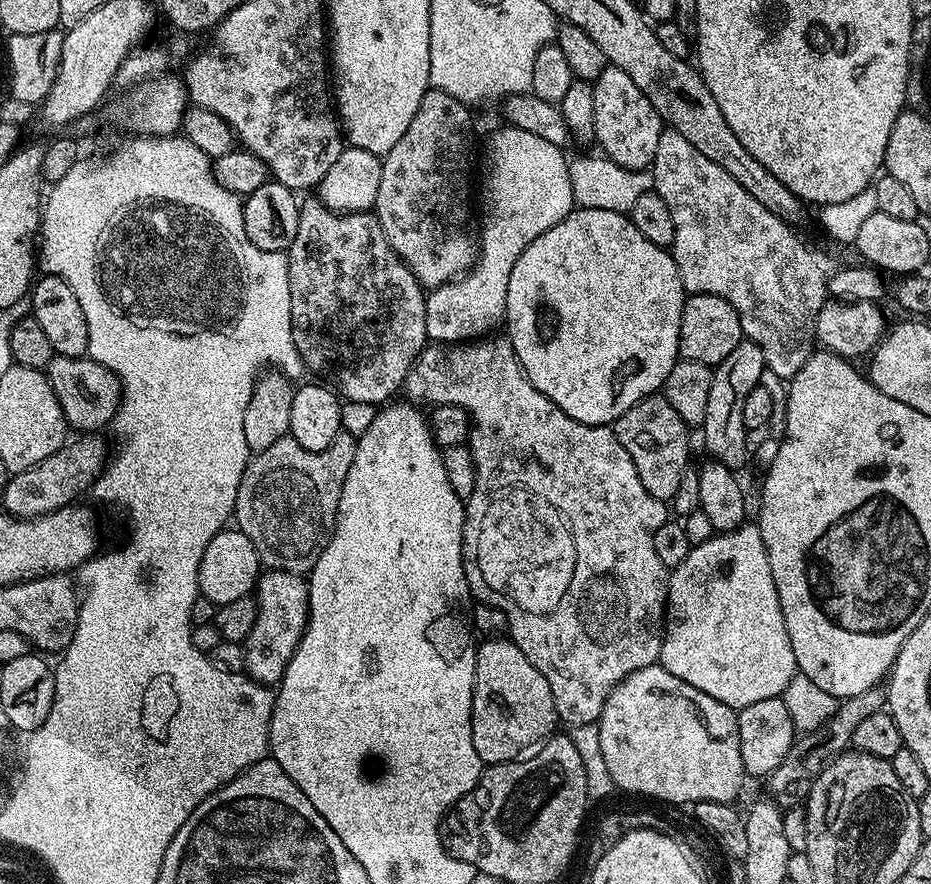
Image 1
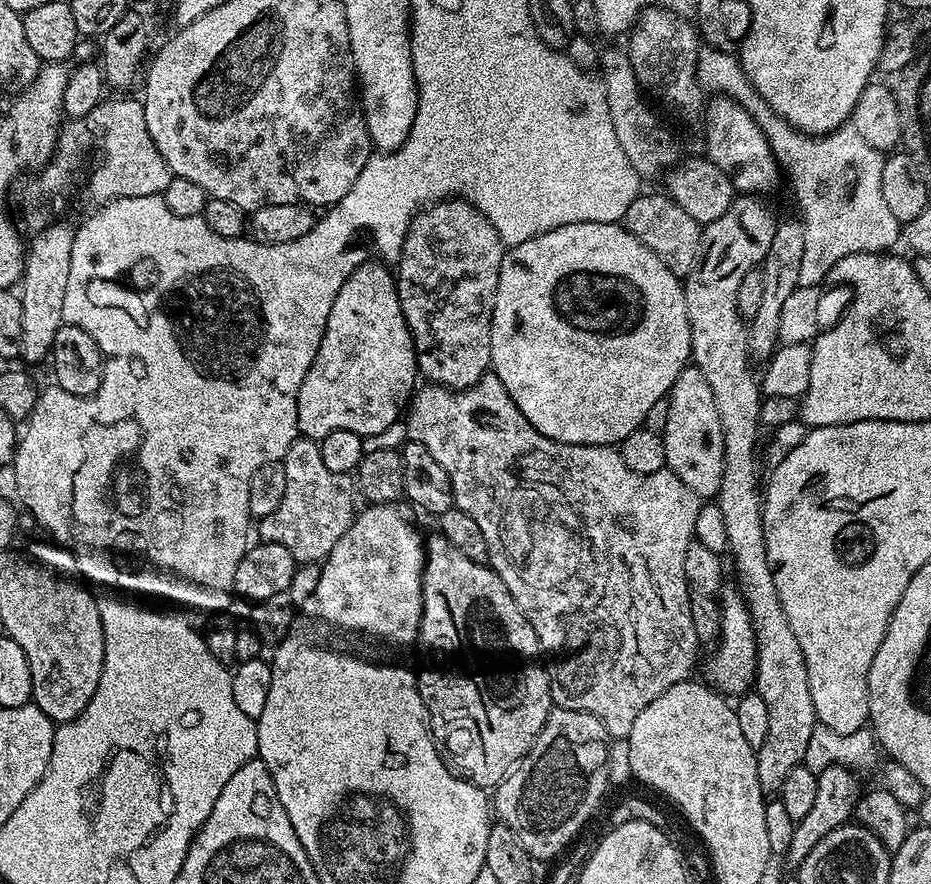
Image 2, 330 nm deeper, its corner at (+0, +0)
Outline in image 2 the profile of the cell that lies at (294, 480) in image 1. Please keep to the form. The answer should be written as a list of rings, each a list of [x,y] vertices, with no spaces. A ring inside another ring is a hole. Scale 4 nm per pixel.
[[[298,438],[286,450],[283,461],[286,470],[286,494],[274,514],[259,517],[259,539],[265,544],[286,546],[297,564],[314,564],[328,559],[330,550],[352,525],[354,480],[349,474],[334,474],[322,463],[317,441]]]

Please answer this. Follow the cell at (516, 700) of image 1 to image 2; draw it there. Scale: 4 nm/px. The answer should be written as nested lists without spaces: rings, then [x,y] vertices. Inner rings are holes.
[[[433,534],[426,540],[426,555],[424,558],[424,577],[422,578],[422,618],[420,619],[420,631],[418,633],[418,649],[424,655],[424,669],[418,672],[418,687],[420,697],[428,711],[428,722],[432,739],[436,741],[443,757],[444,763],[456,773],[462,780],[468,780],[471,784],[478,785],[485,790],[495,789],[506,779],[508,773],[519,764],[520,760],[532,748],[532,744],[538,738],[538,734],[546,726],[546,718],[553,710],[552,695],[548,685],[548,674],[541,660],[540,643],[530,626],[528,619],[518,610],[510,590],[506,590],[506,582],[498,578],[491,566],[470,562],[466,554],[454,550],[446,542],[446,538],[439,534]]]

